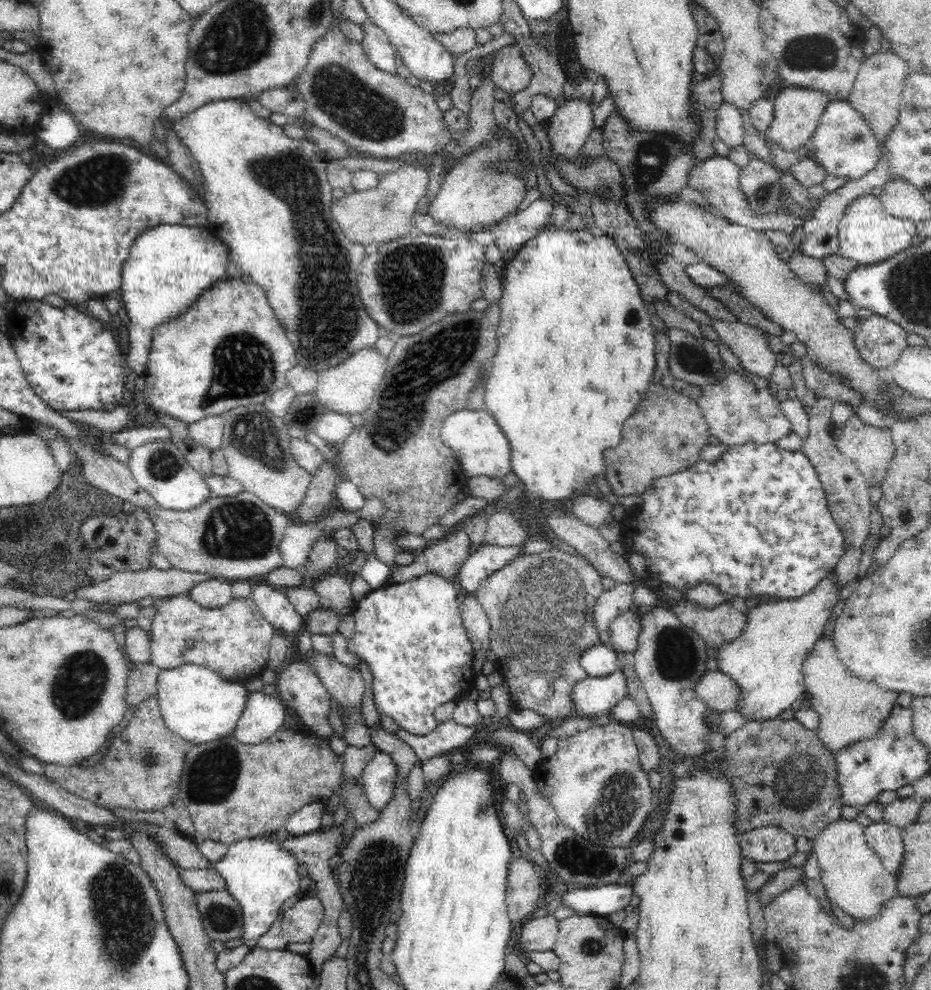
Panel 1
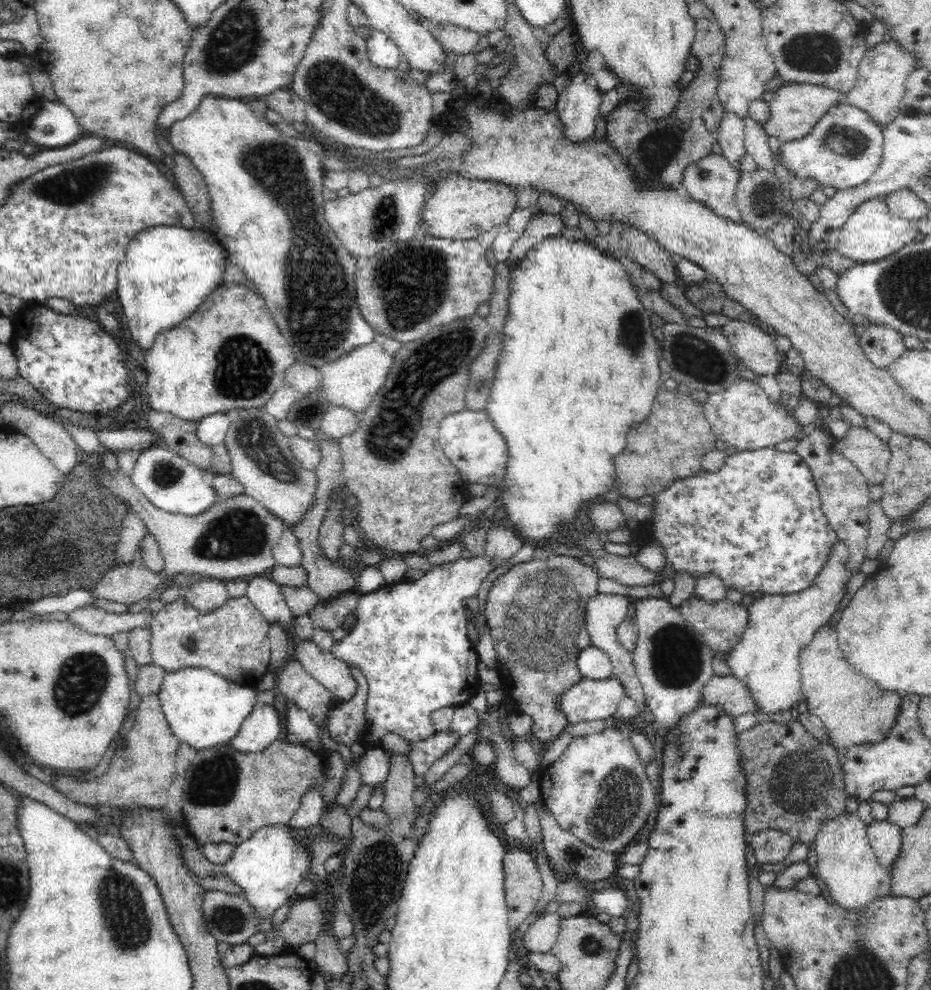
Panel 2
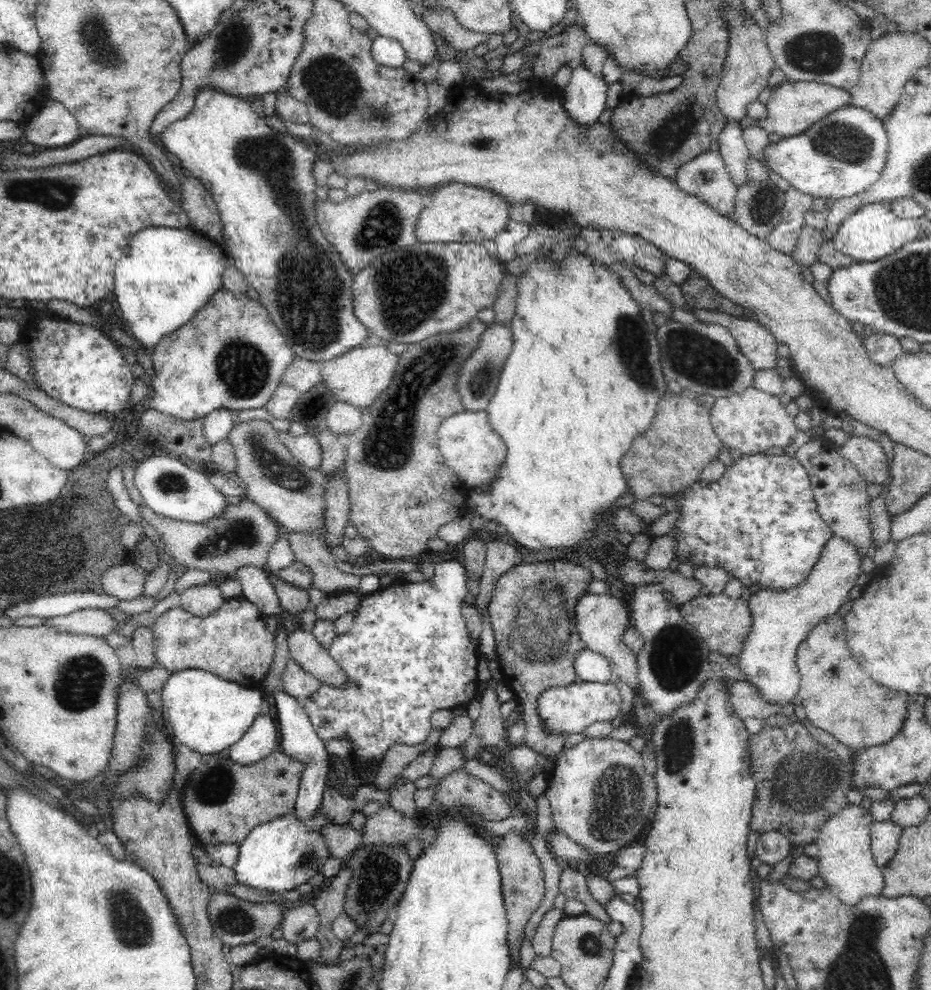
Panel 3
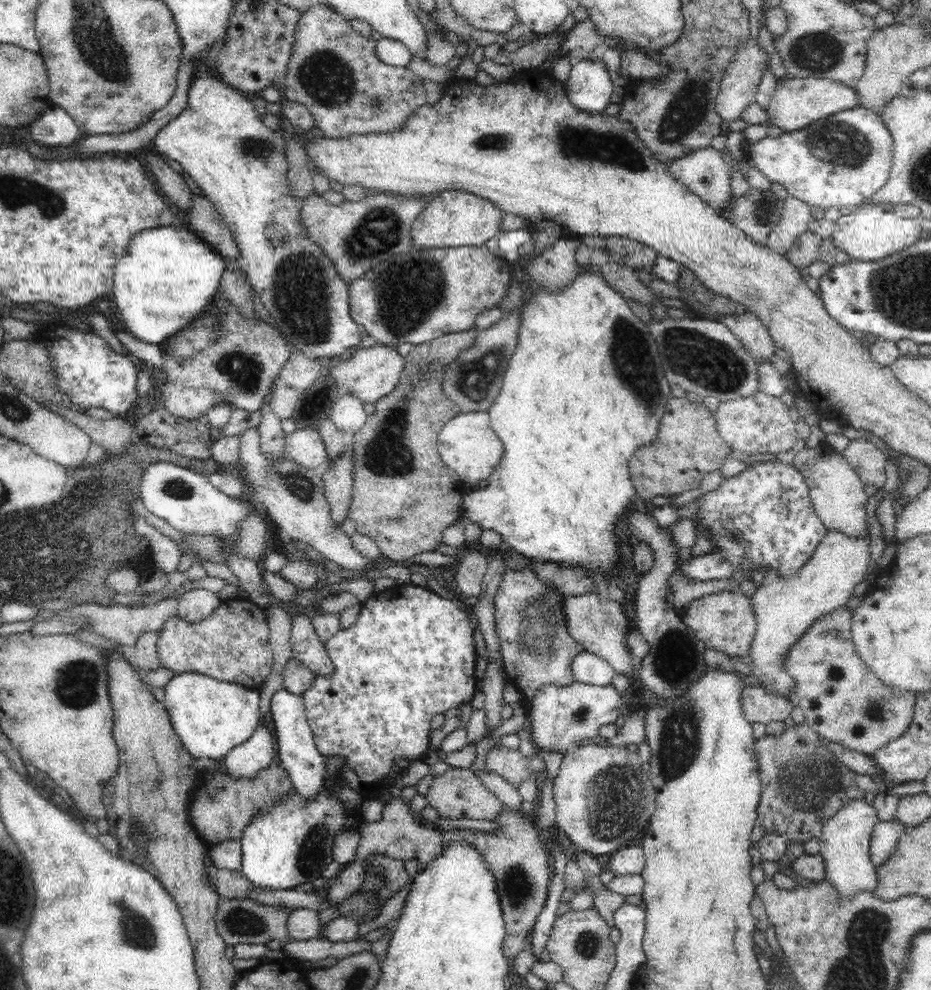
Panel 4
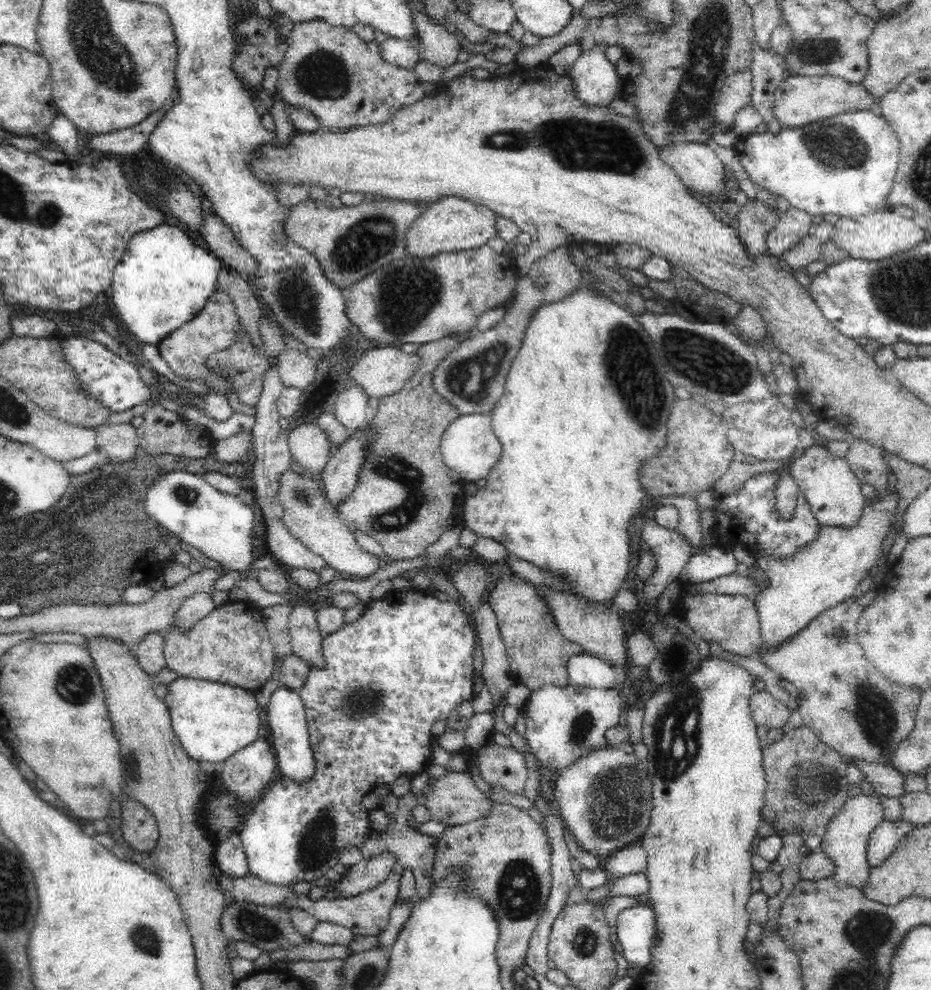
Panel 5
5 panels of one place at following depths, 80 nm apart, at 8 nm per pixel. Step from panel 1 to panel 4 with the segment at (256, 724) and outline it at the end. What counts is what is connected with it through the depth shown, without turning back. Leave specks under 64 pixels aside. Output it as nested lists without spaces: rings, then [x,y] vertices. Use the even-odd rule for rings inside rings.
[[[266,726],[258,730],[240,746],[236,746],[223,760],[223,768],[234,781],[253,781],[258,773],[269,769],[276,758],[276,746]]]

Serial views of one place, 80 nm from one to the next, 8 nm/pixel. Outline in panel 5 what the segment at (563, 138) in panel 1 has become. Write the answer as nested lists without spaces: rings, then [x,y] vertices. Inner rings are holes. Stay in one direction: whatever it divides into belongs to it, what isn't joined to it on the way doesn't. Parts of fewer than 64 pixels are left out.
[[[594,44],[584,50],[568,72],[577,85],[578,98],[592,106],[609,106],[618,96],[624,81],[608,59],[606,46],[600,49],[601,45],[604,44]]]

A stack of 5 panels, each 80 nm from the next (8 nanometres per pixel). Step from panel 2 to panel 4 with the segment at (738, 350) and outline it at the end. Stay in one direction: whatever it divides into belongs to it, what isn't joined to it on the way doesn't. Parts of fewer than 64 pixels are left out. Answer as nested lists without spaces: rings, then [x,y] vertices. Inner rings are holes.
[[[742,309],[734,315],[725,315],[724,323],[758,362],[769,360],[775,354],[777,349],[768,329],[753,312]]]

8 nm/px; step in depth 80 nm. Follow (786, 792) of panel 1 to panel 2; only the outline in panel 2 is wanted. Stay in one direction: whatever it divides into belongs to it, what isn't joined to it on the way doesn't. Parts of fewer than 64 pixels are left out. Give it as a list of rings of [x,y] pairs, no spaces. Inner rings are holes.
[[[760,719],[754,730],[738,733],[737,742],[747,780],[746,835],[776,829],[794,837],[797,842],[812,846],[826,821],[837,818],[846,810],[849,794],[845,789],[841,754],[827,742],[816,740],[801,723],[780,726],[769,719]]]

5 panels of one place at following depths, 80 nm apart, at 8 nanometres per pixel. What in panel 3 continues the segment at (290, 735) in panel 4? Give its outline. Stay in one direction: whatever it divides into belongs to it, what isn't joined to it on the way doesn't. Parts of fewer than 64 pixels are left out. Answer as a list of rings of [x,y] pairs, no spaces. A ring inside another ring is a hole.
[[[278,691],[274,694],[274,704],[276,705],[276,720],[278,720],[278,728],[280,728],[280,749],[285,756],[289,756],[291,760],[304,766],[300,772],[300,780],[298,780],[295,814],[298,819],[308,821],[313,816],[316,806],[322,802],[330,760],[325,750],[325,744],[316,737],[316,732],[306,715],[303,701],[284,691]]]

